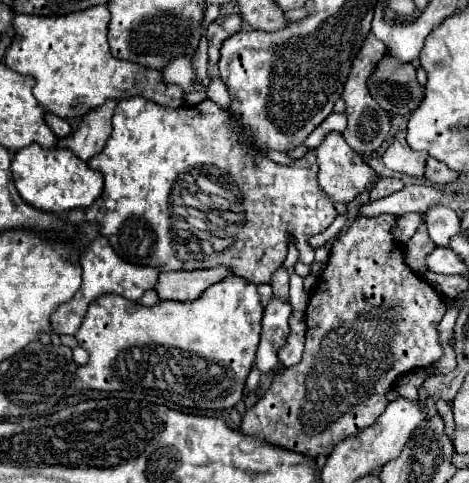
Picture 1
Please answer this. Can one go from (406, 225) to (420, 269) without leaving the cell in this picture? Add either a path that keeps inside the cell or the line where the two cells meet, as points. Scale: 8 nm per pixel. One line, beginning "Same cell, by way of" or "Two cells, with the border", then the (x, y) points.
Two cells, with the border (403, 243), (406, 243), (410, 238), (412, 238), (412, 236), (414, 236), (416, 231), (420, 228), (420, 226), (426, 223)

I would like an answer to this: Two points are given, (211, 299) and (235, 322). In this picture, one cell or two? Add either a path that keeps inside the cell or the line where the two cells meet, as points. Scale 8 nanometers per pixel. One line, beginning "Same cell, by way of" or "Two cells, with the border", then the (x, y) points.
Same cell, by way of (223, 313)

